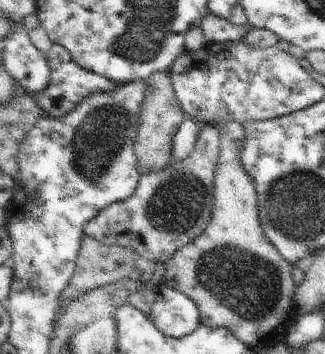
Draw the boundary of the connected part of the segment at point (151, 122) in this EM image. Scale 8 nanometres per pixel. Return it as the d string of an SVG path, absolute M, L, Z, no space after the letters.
M154 72L146 82L144 102L140 104L140 118L138 118L138 134L134 138L134 152L137 158L137 168L140 175L150 172L160 172L170 165L172 160L172 140L180 125L188 118L183 112L172 80L168 72Z

